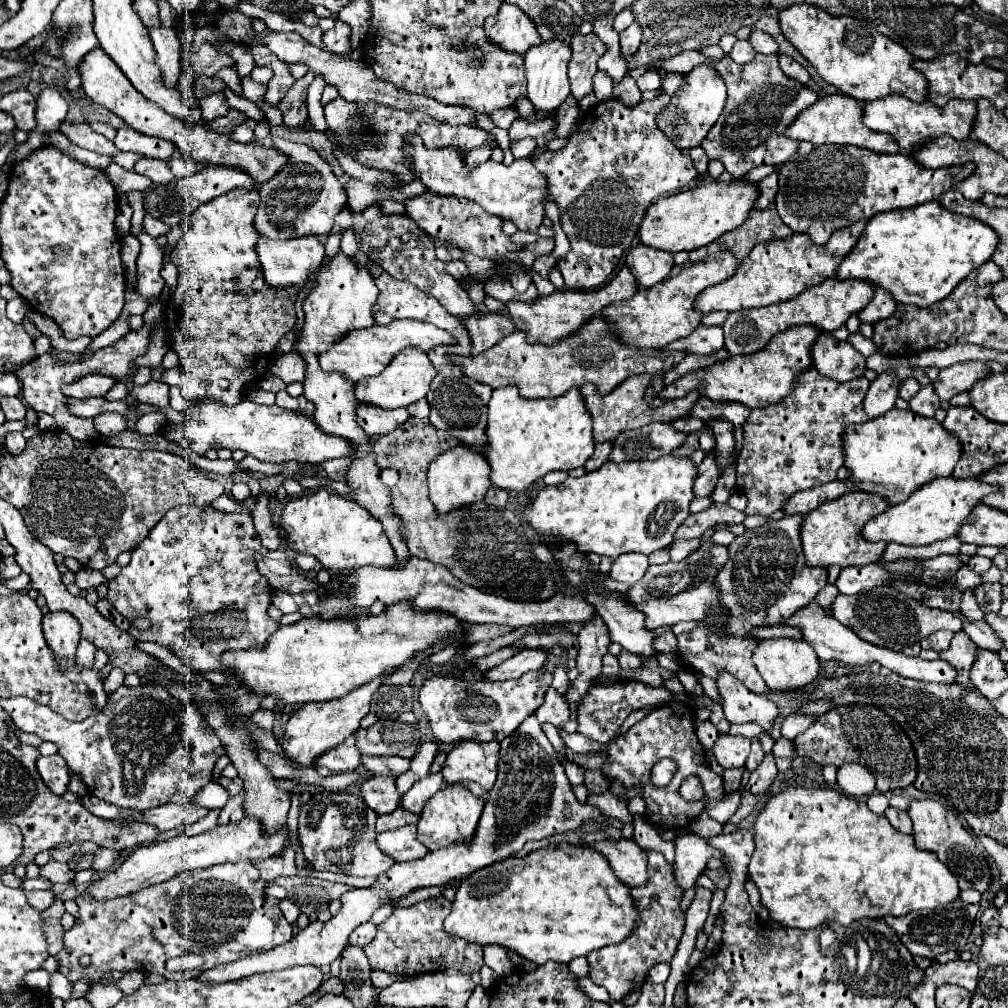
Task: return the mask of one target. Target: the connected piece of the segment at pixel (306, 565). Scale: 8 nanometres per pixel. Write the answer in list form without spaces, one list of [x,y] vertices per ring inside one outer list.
[[[296,554],[294,562],[296,562],[296,566],[298,566],[300,570],[304,570],[304,572],[308,572],[308,570],[320,572],[320,570],[322,570],[322,564],[320,564],[314,556],[308,556],[308,554]]]

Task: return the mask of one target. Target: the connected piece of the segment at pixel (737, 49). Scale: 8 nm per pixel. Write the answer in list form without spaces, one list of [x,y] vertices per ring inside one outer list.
[[[738,40],[728,56],[730,56],[736,64],[748,64],[748,62],[756,56],[756,52],[752,50],[752,46],[750,46],[748,40]]]

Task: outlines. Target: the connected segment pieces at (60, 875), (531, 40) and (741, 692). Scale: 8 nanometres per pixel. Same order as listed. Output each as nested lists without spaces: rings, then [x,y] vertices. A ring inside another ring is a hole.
[[[50,860],[48,864],[44,864],[40,868],[40,876],[46,878],[46,880],[50,880],[50,882],[72,882],[76,874],[68,868],[68,864]]]
[[[506,2],[494,18],[484,22],[484,32],[496,48],[514,54],[526,54],[532,46],[542,44],[534,22],[518,6],[510,6]]]
[[[722,672],[718,682],[718,690],[724,698],[724,716],[730,724],[746,724],[754,722],[762,726],[766,734],[770,734],[780,710],[766,696],[752,694],[744,684],[740,684],[732,674]]]

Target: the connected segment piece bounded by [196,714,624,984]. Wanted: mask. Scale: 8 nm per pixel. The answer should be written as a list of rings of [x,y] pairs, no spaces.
[[[530,714],[518,730],[508,738],[500,742],[500,762],[498,762],[498,778],[494,788],[488,792],[488,800],[484,806],[484,812],[480,816],[480,822],[476,826],[476,834],[466,844],[460,846],[444,846],[436,852],[428,852],[424,858],[394,864],[388,872],[380,874],[376,882],[368,888],[354,888],[340,896],[340,910],[336,916],[332,916],[328,922],[310,922],[304,930],[300,930],[290,942],[276,946],[266,952],[244,956],[230,964],[220,964],[210,970],[200,972],[196,978],[202,982],[218,984],[218,982],[230,982],[240,980],[258,972],[274,972],[274,970],[286,970],[292,966],[328,966],[332,960],[340,956],[344,946],[348,944],[348,936],[352,930],[364,922],[368,922],[384,904],[390,904],[418,888],[428,886],[444,886],[452,884],[454,880],[462,880],[470,876],[472,872],[490,866],[498,860],[506,860],[528,840],[542,840],[550,834],[576,830],[580,824],[586,822],[606,822],[614,828],[622,828],[624,824],[616,818],[608,818],[600,814],[600,810],[588,802],[578,802],[572,786],[564,774],[564,766],[560,764],[550,740],[540,728],[540,722],[536,720],[536,714]]]

